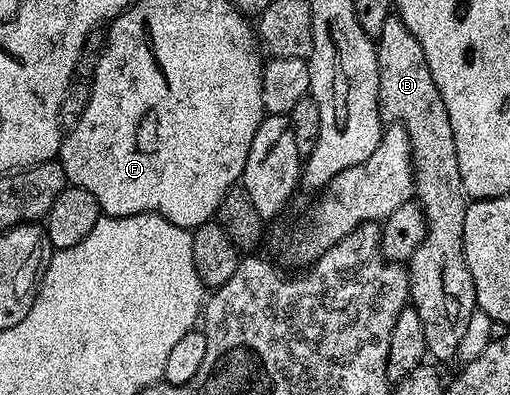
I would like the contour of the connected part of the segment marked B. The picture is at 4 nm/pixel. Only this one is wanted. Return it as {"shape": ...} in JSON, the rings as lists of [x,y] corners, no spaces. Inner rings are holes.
{"shape":[[[391,16],[388,20],[384,20],[384,28],[376,36],[376,45],[379,64],[379,112],[387,123],[403,126],[408,132],[410,154],[414,157],[414,193],[426,217],[426,235],[424,240],[420,240],[420,248],[416,248],[416,252],[412,252],[408,263],[410,271],[410,302],[412,303],[412,309],[420,316],[420,324],[424,324],[424,340],[426,341],[429,357],[431,359],[453,358],[454,360],[459,357],[458,349],[461,346],[461,340],[464,339],[466,330],[469,328],[470,317],[476,311],[476,288],[472,280],[472,272],[468,272],[468,264],[464,256],[464,216],[466,215],[468,199],[460,180],[460,164],[456,164],[456,140],[452,136],[452,120],[448,120],[448,108],[444,108],[444,96],[440,96],[440,88],[436,88],[436,80],[432,80],[432,72],[428,68],[428,60],[424,56],[424,48],[420,44],[420,40],[416,40],[416,36],[412,36],[412,32],[408,32],[408,28],[402,23],[401,18]]]}

